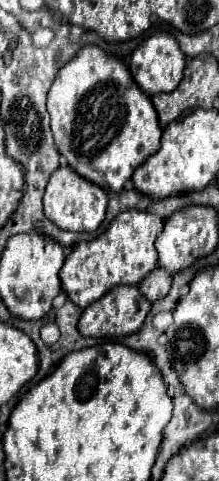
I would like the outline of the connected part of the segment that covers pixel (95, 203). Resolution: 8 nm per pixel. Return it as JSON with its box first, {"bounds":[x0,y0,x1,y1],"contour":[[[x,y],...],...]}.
{"bounds":[44,165,108,231],"contour":[[[64,165],[52,173],[46,185],[44,215],[60,229],[66,229],[66,231],[94,231],[104,221],[106,203],[108,203],[108,197],[102,187],[80,177],[70,165]]]}

